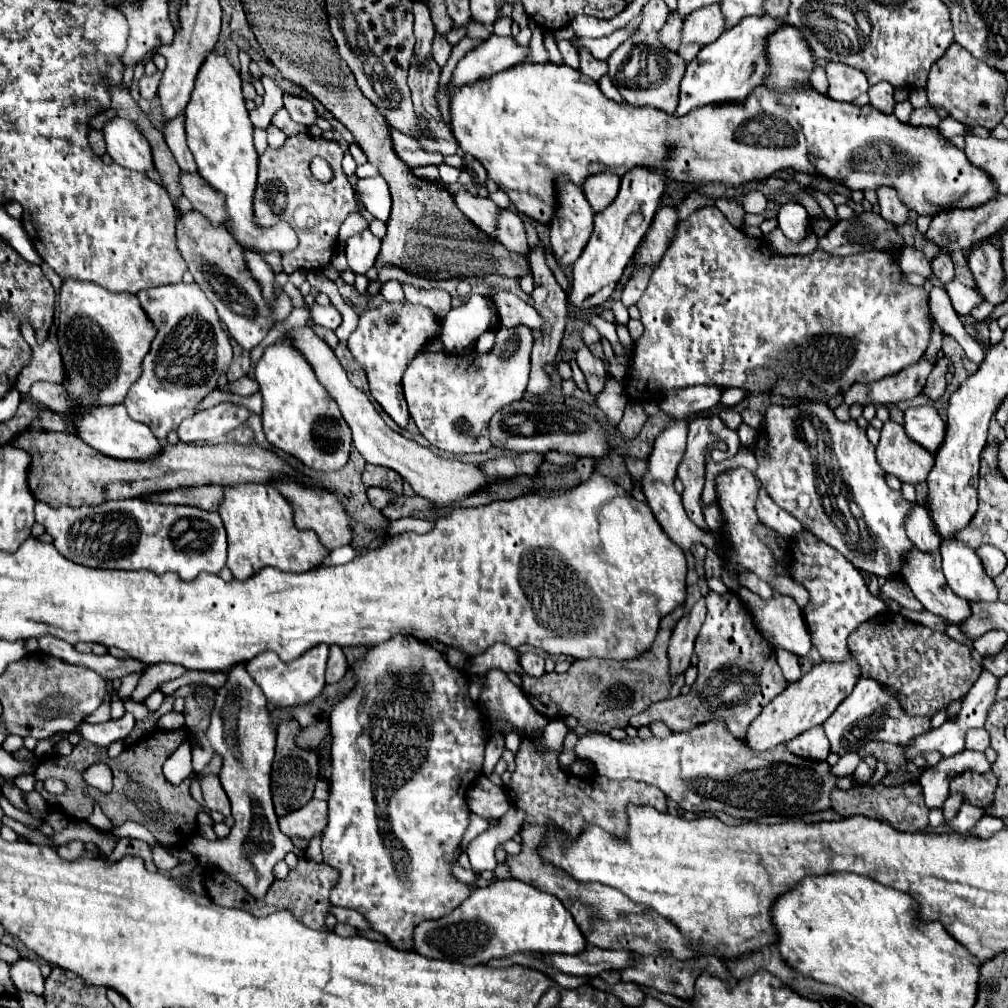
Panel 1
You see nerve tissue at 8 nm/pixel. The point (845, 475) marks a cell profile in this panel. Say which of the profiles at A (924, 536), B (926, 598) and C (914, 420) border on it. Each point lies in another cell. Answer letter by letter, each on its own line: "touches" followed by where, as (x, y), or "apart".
A: touches (903, 527)
B: touches (904, 560)
C: apart

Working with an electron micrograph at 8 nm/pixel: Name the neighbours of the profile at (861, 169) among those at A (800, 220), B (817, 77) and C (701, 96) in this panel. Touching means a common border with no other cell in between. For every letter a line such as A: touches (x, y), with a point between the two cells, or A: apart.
A: apart
B: touches (816, 90)
C: touches (719, 103)

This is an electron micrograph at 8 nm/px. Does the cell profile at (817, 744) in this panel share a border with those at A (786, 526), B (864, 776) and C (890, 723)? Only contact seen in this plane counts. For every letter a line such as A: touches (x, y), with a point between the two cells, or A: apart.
A: apart
B: apart
C: touches (826, 737)

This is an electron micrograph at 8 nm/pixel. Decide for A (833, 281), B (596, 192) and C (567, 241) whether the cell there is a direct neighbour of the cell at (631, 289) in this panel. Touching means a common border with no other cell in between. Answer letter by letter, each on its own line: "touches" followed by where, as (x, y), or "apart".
A: touches (646, 286)
B: apart
C: apart

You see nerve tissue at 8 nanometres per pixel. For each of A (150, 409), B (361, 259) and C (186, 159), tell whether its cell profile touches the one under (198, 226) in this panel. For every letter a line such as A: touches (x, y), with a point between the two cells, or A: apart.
A: touches (209, 300)
B: apart
C: apart

